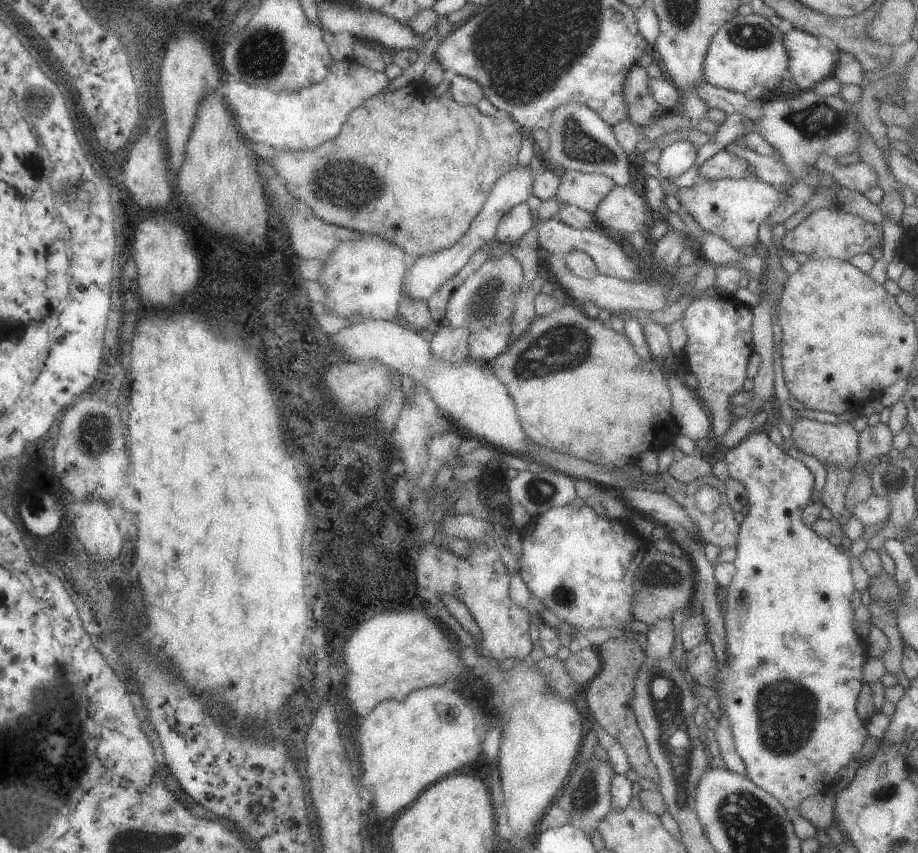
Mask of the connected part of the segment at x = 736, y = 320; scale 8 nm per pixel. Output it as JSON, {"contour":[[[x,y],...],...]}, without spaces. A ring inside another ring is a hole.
{"contour":[[[711,297],[695,298],[682,314],[682,324],[686,331],[686,344],[684,345],[684,356],[689,372],[694,374],[698,380],[698,396],[706,405],[711,416],[711,429],[721,446],[721,436],[728,430],[728,427],[737,419],[730,416],[731,408],[728,399],[742,390],[746,380],[746,368],[748,358],[753,354],[753,323],[752,308],[742,305],[734,297],[727,300],[717,300]]]}

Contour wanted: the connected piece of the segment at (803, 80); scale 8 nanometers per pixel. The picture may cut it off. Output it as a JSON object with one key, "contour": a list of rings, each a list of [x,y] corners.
{"contour":[[[796,27],[783,36],[783,43],[791,80],[802,91],[810,90],[817,82],[832,76],[839,62],[838,55],[824,47],[816,35]]]}

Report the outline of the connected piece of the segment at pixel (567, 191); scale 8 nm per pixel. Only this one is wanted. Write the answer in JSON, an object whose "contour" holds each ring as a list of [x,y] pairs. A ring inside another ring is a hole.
{"contour":[[[568,171],[561,177],[555,198],[560,206],[572,205],[593,213],[601,198],[613,189],[615,182],[606,175]]]}

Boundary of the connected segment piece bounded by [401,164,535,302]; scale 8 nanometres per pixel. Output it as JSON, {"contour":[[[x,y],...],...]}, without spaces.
{"contour":[[[519,164],[516,168],[503,174],[492,186],[491,193],[488,195],[482,210],[476,215],[467,233],[456,244],[434,254],[415,258],[415,261],[405,272],[401,292],[412,300],[427,302],[434,292],[462,270],[462,267],[477,250],[485,247],[495,238],[500,219],[513,206],[524,203],[531,195],[534,176],[532,176],[530,166],[522,167]]]}

